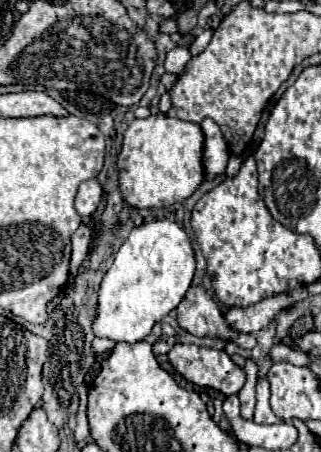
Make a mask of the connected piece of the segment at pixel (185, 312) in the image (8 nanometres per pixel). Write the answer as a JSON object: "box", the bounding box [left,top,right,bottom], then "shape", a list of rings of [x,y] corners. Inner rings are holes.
{"box":[176,285,258,349],"shape":[[[202,285],[190,287],[176,311],[178,325],[196,337],[232,341],[242,349],[254,349],[258,343],[254,335],[236,331],[232,325],[226,323],[218,303],[208,295],[208,291]]]}

